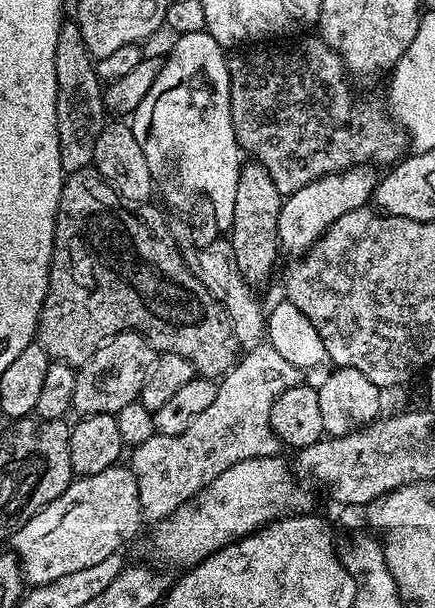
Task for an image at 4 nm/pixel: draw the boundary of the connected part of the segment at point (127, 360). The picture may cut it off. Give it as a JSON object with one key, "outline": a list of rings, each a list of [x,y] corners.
{"outline":[[[118,332],[102,344],[76,371],[76,391],[72,394],[73,411],[79,417],[114,414],[139,399],[144,382],[154,369],[159,353],[139,332]]]}

